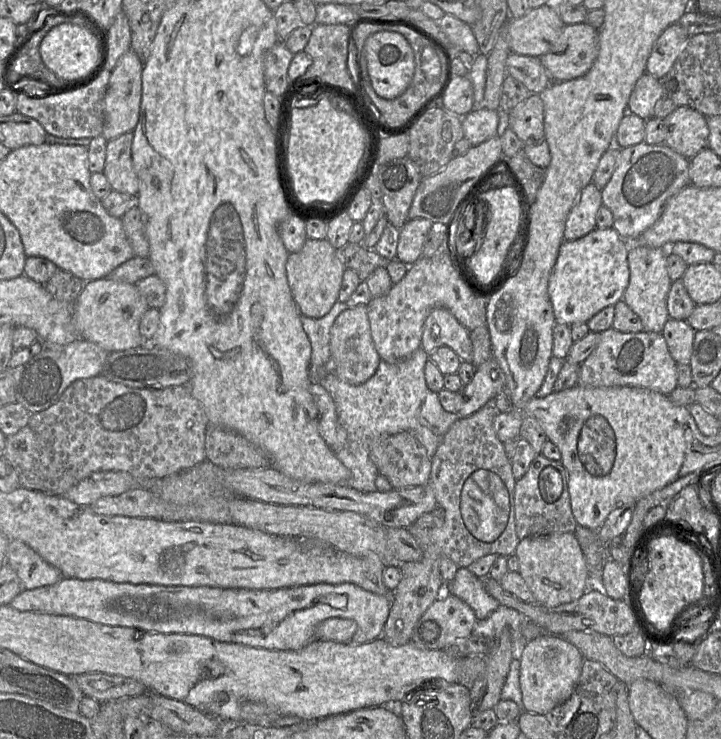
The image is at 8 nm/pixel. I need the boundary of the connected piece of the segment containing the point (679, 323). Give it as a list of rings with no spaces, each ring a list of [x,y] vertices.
[[[669,318],[665,323],[662,335],[677,364],[690,365],[695,333],[686,320]]]

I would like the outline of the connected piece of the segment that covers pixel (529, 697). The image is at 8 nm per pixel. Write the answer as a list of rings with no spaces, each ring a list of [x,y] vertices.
[[[542,634],[529,641],[520,654],[520,688],[524,710],[546,714],[567,701],[573,694],[581,675],[584,657],[573,644],[561,636]]]

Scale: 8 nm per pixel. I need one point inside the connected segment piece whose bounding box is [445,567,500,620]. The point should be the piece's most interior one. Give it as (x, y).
(469, 588)

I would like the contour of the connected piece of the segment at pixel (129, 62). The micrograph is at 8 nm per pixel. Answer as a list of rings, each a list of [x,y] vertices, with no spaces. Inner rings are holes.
[[[128,50],[111,70],[104,96],[104,126],[102,136],[108,141],[124,133],[133,132],[139,119],[142,97],[142,71],[144,64],[137,54]]]

